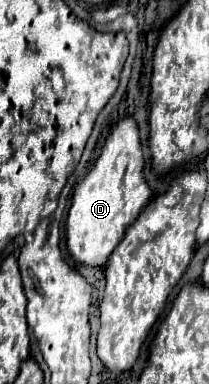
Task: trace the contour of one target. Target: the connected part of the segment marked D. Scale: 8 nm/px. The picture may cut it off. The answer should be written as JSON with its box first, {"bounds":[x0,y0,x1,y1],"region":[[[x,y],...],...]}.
{"bounds":[66,115,152,267],"region":[[[128,115],[110,129],[94,167],[74,189],[72,205],[66,217],[66,243],[70,255],[78,263],[102,267],[122,239],[124,229],[134,221],[134,217],[138,217],[150,197],[152,191],[144,179],[140,129],[136,119]]]}

